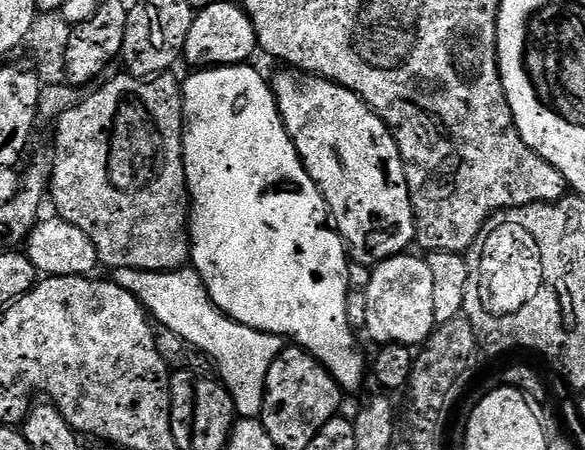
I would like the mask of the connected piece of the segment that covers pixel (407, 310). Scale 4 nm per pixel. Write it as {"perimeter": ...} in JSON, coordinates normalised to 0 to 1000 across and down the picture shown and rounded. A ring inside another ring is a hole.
{"perimeter":[[[682,567],[646,582],[631,600],[632,627],[622,633],[629,691],[626,731],[639,762],[720,769],[744,738],[738,673],[738,602],[720,569]]]}

